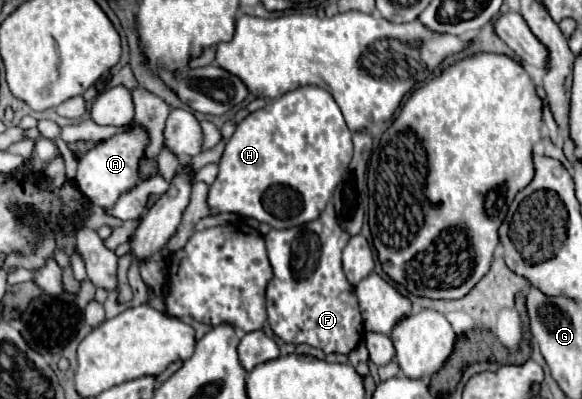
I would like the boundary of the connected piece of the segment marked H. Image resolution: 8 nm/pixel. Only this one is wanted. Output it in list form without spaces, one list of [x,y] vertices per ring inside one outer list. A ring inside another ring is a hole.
[[[322,87],[294,89],[264,109],[250,113],[230,137],[220,159],[220,173],[210,187],[208,205],[220,213],[238,213],[268,223],[274,229],[288,229],[316,219],[332,197],[334,187],[342,181],[350,163],[352,133],[334,103],[332,95]]]

